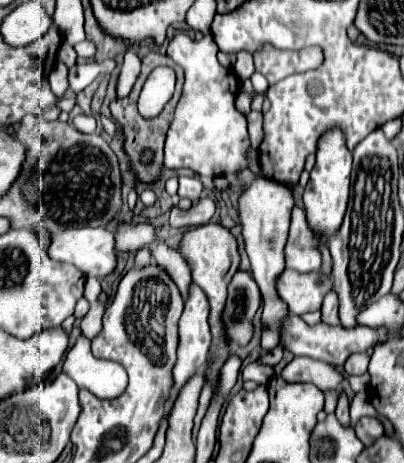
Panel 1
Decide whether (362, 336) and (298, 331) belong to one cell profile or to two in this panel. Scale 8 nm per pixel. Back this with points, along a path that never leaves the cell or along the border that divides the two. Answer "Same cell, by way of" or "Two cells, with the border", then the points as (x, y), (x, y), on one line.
Same cell, by way of (330, 337)

